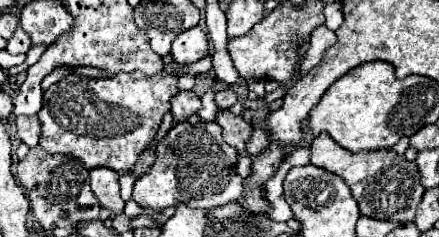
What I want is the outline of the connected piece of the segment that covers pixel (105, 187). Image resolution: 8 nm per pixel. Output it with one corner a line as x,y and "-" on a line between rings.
96,167
96,171
90,171
90,187
94,197
100,201
100,207
120,215
124,213
124,199
120,197
118,187
120,175
116,171
108,171
106,167

